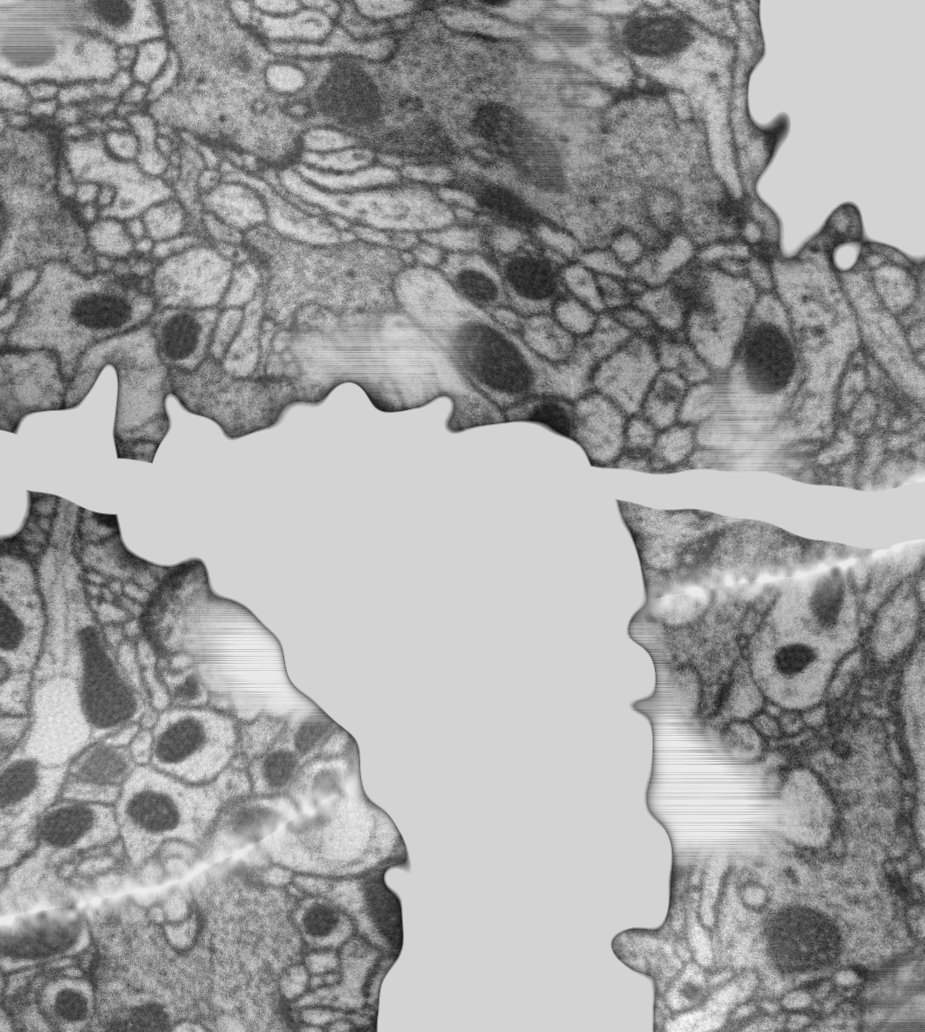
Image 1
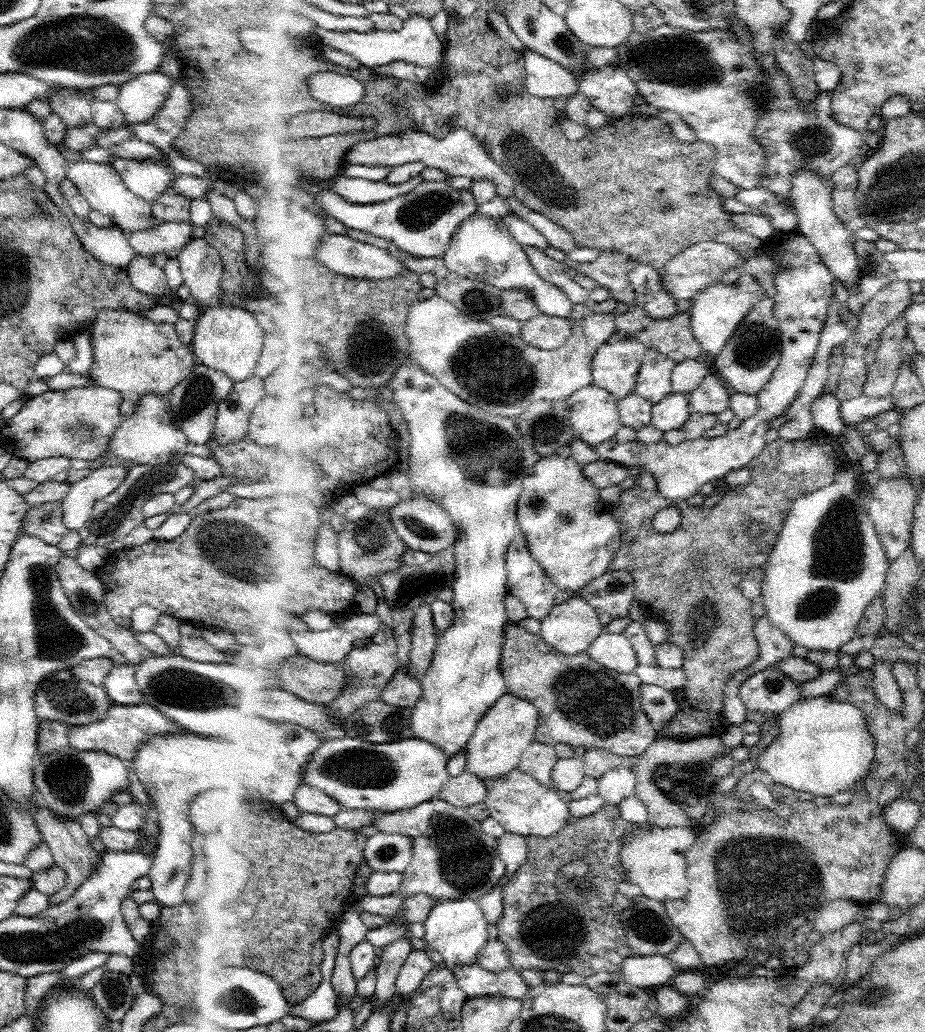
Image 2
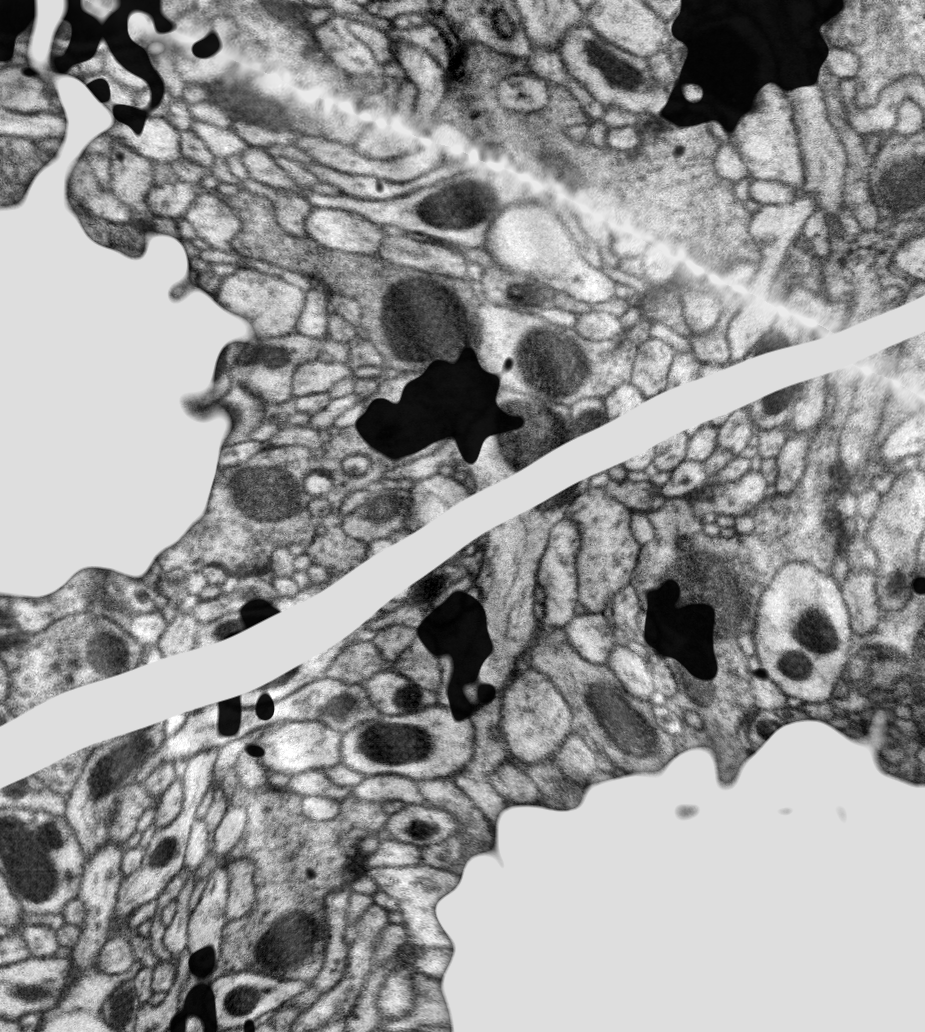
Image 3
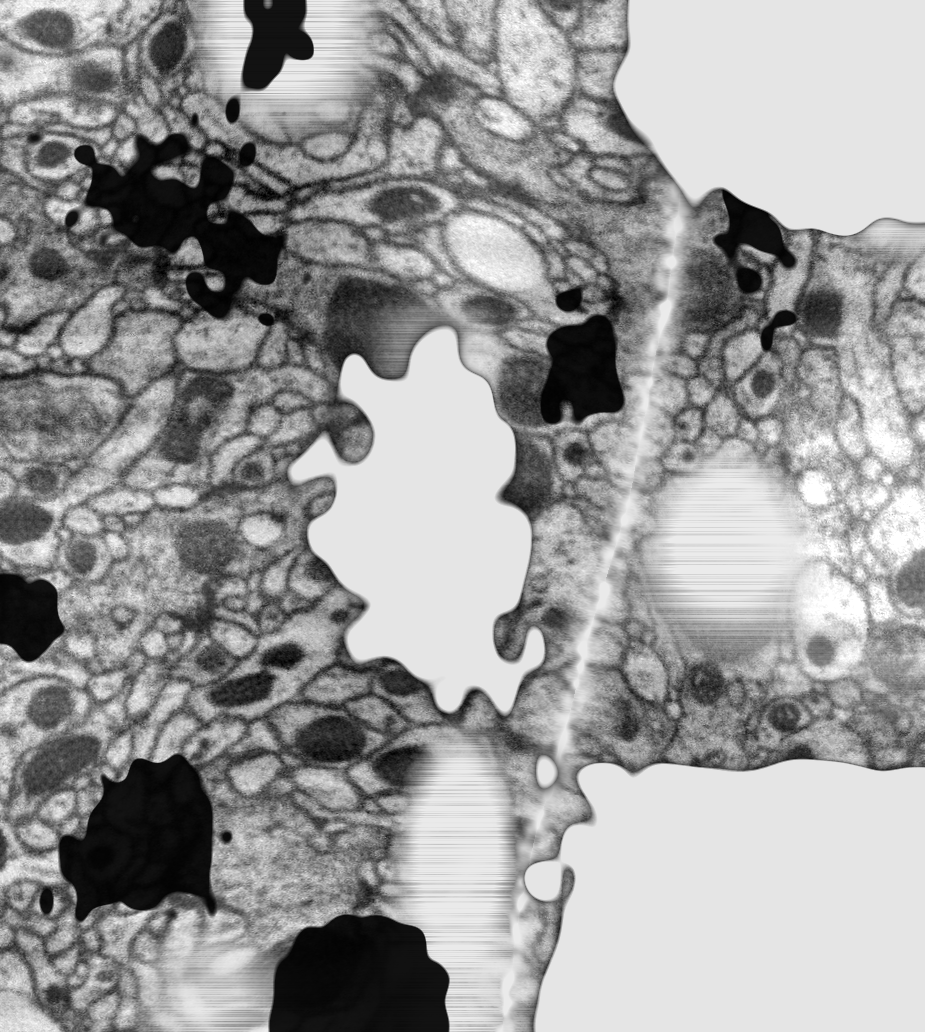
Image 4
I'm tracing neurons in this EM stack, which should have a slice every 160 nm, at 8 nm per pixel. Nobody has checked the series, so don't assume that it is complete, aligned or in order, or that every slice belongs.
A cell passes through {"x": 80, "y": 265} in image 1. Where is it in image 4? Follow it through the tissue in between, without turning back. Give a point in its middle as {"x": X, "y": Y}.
{"x": 39, "y": 274}

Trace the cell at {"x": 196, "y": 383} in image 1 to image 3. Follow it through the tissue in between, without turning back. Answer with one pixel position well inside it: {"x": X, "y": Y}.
{"x": 253, "y": 508}

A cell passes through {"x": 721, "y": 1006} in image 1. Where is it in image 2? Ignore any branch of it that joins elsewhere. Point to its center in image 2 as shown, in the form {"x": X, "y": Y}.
{"x": 640, "y": 972}

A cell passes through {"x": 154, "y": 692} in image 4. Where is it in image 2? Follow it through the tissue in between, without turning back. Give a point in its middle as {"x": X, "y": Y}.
{"x": 122, "y": 689}

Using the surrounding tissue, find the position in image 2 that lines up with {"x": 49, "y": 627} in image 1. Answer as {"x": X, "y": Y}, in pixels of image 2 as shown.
{"x": 1, "y": 567}

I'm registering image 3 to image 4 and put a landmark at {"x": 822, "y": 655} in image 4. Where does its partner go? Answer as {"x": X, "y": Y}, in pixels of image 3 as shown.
{"x": 799, "y": 671}

